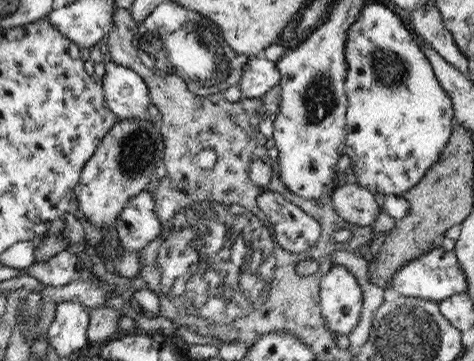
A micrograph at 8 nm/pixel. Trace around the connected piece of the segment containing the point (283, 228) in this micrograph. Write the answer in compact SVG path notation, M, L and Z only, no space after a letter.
M265 191L255 201L274 225L275 237L283 249L301 253L317 243L322 232L321 224L285 199L283 194Z

